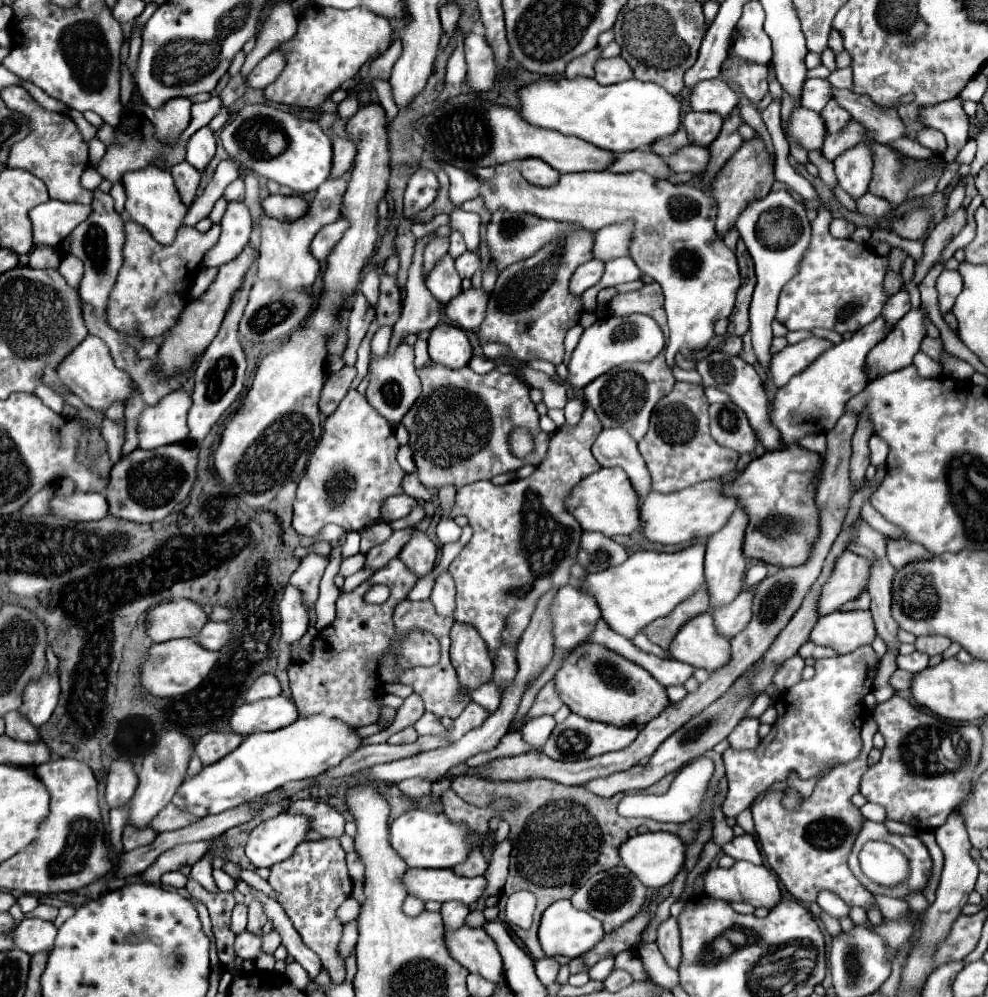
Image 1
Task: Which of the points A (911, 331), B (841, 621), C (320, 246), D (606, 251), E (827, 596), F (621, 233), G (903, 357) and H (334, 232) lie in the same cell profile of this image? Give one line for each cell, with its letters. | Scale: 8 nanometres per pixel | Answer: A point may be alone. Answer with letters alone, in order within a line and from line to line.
A G
B
C H
D F
E

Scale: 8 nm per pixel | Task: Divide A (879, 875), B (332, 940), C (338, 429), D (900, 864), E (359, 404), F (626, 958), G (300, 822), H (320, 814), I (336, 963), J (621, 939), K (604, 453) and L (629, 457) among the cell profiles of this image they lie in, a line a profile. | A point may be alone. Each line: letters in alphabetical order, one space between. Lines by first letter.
A D
B I
C E
F
G
H
J
K L

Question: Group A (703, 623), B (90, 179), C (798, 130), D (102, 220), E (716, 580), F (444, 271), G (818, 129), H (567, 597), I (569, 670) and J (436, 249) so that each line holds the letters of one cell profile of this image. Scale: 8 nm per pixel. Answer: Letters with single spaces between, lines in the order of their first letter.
A
B
C G
D
E
F
H
I
J

